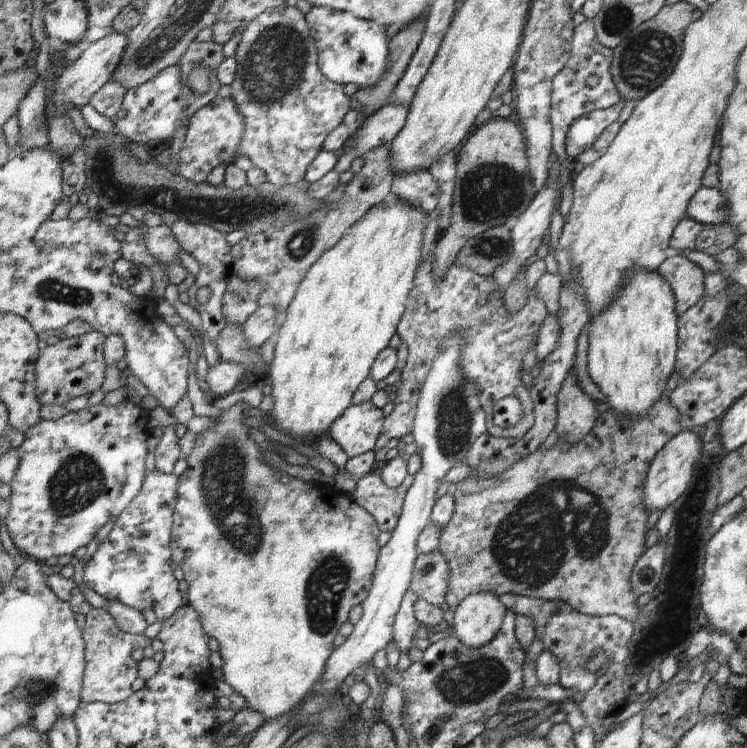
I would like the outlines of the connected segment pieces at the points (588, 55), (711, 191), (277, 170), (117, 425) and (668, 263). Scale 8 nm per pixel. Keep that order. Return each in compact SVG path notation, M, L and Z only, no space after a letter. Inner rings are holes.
M579 20L575 24L573 36L569 40L569 54L563 68L551 80L551 108L549 108L549 124L551 124L551 148L561 166L573 166L573 162L565 156L565 134L573 120L593 112L615 106L621 98L611 82L609 66L613 62L613 52L603 48L595 38L593 20ZM587 78L597 78L595 88L587 88Z
M697 188L697 192L687 202L685 218L695 220L697 224L717 226L725 222L725 216L727 204L717 188Z
M279 6L257 16L241 36L235 58L241 68L237 74L239 78L231 84L231 98L245 122L245 136L241 138L241 146L235 158L247 156L253 168L263 170L267 180L275 186L301 184L303 180L307 180L309 168L313 168L317 156L321 156L321 152L325 150L329 136L333 136L333 132L341 128L345 114L351 110L349 106L353 98L345 94L343 86L331 82L323 74L319 66L321 54L317 50L317 42L311 36L307 14L301 12L301 8Z
M127 396L127 400L123 400L123 402L115 404L115 406L105 406L103 402L101 404L93 404L93 406L87 406L85 410L81 410L81 412L69 412L63 418L59 418L59 420L41 420L37 426L33 426L31 430L27 430L25 442L17 450L19 452L19 470L17 470L13 482L11 482L11 490L13 490L13 496L9 498L11 510L9 510L9 516L5 520L7 530L9 530L9 536L11 536L13 544L15 544L15 548L19 550L19 554L33 556L39 562L47 562L49 558L59 558L59 556L71 556L73 558L73 554L79 548L87 546L93 538L97 538L97 532L111 518L119 520L123 516L123 512L143 492L143 484L145 484L145 476L147 476L147 464L145 464L145 460L147 460L147 454L149 454L147 440L151 438L151 430L147 428L147 424L149 424L149 410L141 408L139 404L133 404L133 400Z
M675 254L667 256L659 264L657 274L671 288L677 316L693 308L695 302L701 300L701 296L705 296L705 288L703 288L705 274L685 256L675 256Z

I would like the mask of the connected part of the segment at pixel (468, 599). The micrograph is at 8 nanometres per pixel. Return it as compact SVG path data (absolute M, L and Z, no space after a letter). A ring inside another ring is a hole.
M477 592L465 596L453 610L453 636L461 646L479 648L493 642L503 624L505 606L497 596Z

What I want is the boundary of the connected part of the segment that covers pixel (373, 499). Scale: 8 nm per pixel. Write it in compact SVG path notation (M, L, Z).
M373 472L359 480L353 500L375 520L381 532L391 534L399 522L403 500L411 484L413 476L405 476L405 480L397 486L397 490L389 490L383 486L377 472Z

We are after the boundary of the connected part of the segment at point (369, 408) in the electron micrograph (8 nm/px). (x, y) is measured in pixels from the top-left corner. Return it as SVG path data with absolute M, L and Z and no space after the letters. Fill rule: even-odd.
M363 402L345 410L345 416L329 428L329 438L349 456L357 458L373 450L377 436L381 436L381 410L371 402Z

